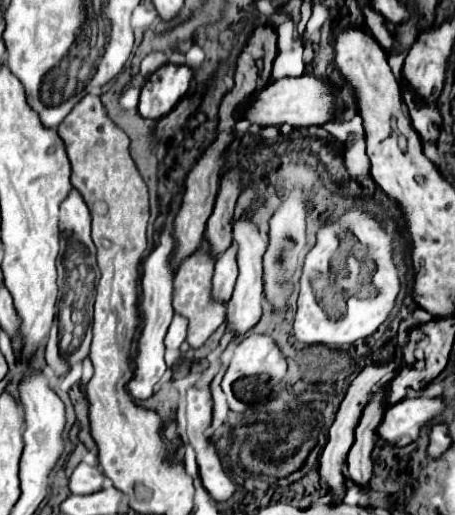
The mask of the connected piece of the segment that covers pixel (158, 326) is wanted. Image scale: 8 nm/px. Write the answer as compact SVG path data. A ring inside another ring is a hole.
M180 195L172 203L172 213L166 221L166 227L160 235L160 245L146 257L144 261L144 275L142 275L142 297L140 297L140 313L142 313L142 325L138 333L138 355L136 355L136 371L134 377L128 381L128 395L130 399L148 399L154 393L154 385L162 379L166 373L166 363L164 363L164 335L166 329L172 321L174 309L172 309L172 281L174 281L174 269L170 263L170 249L174 249L174 241L170 237L172 233L172 221L174 213L180 205Z

